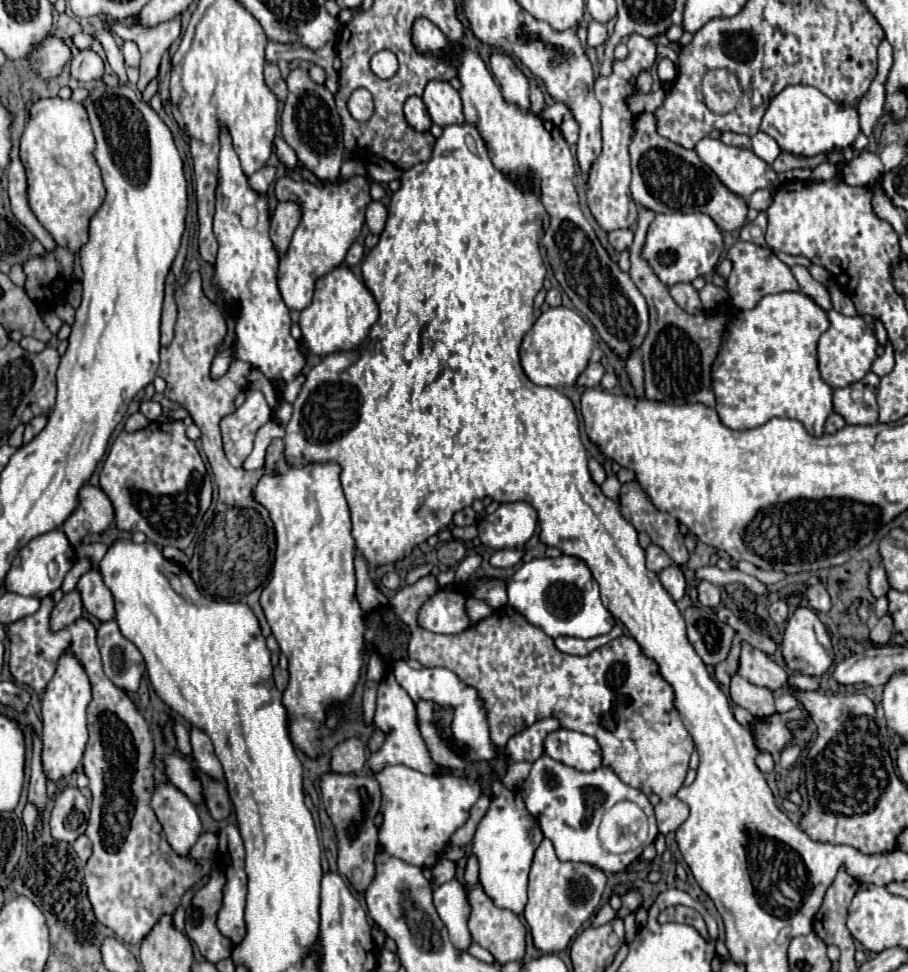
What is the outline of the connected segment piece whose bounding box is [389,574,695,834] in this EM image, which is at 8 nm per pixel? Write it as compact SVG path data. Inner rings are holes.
M427 574L427 576L423 576L419 582L415 582L415 584L411 584L411 586L403 586L403 588L389 600L393 612L411 628L411 640L409 640L409 646L407 646L407 656L409 656L409 658L415 658L415 660L421 662L423 666L443 666L443 668L449 668L449 670L457 672L457 676L461 676L461 680L465 680L467 684L473 684L473 686L481 692L481 698L485 700L485 706L487 706L487 712L489 712L491 738L493 738L493 742L497 744L498 757L504 756L505 744L507 744L507 740L509 740L513 734L523 732L525 728L529 728L529 726L531 726L533 722L537 722L537 720L543 720L543 718L557 718L557 720L561 722L561 728L565 728L565 730L575 730L575 732L583 732L583 734L595 736L595 738L599 740L599 744L601 744L601 750L603 750L603 764L605 764L607 768L613 768L613 772L617 772L617 776L619 776L625 784L629 784L629 786L633 786L633 788L637 788L637 790L641 790L641 792L645 792L645 794L657 794L657 796L661 798L659 804L655 806L657 828L659 828L661 834L667 834L667 832L677 830L677 828L687 820L689 808L677 798L677 790L683 786L683 780L685 780L685 774L687 774L687 768L689 768L689 756L691 756L691 752L695 750L695 746L693 746L691 734L689 734L687 728L683 726L683 722L681 722L681 718L679 718L679 714L677 714L677 710L675 710L675 706L673 706L673 688L661 678L661 674L659 674L659 670L657 670L657 664L655 664L653 660L649 660L647 656L641 654L639 644L637 644L631 636L619 636L617 640L611 640L609 644L605 644L605 646L593 650L593 652L587 654L587 656L571 656L571 654L559 652L559 650L555 648L555 644L553 644L553 638L549 638L541 628L529 624L529 622L527 622L519 612L515 612L511 606L499 608L497 612L493 612L491 616L487 616L485 620L477 622L475 626L467 628L467 630L461 632L461 634L453 634L453 636L449 636L449 634L433 634L433 632L429 632L429 630L425 630L425 628L421 628L421 626L417 624L417 610L413 610L413 608L415 608L415 604L423 604L425 600L429 600L429 596L433 596L437 590L439 590L437 578L435 578L433 574ZM619 696L623 696L625 702L617 702ZM643 710L647 710L653 720L649 720L649 722L647 722L647 720L639 722L639 714L643 714Z

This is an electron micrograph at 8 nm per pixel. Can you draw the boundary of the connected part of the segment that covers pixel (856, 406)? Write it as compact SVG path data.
M869 372L863 380L833 392L833 410L841 414L847 424L877 424L877 402L875 402L877 388L879 388L879 376Z

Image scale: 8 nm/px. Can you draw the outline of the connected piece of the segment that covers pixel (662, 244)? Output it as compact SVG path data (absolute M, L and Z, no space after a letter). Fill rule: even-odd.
M673 212L655 216L647 230L647 238L641 248L641 258L649 264L649 268L665 286L675 286L679 282L693 282L697 276L705 276L707 272L711 272L717 266L721 252L723 238L717 224L713 224L709 216L701 212Z

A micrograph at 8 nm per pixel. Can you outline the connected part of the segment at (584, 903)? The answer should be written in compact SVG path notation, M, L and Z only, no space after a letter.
M543 838L533 858L529 874L529 902L523 912L533 934L533 944L543 952L565 950L579 926L583 926L591 914L595 914L605 884L607 876L603 870L583 862L561 862L551 840Z

